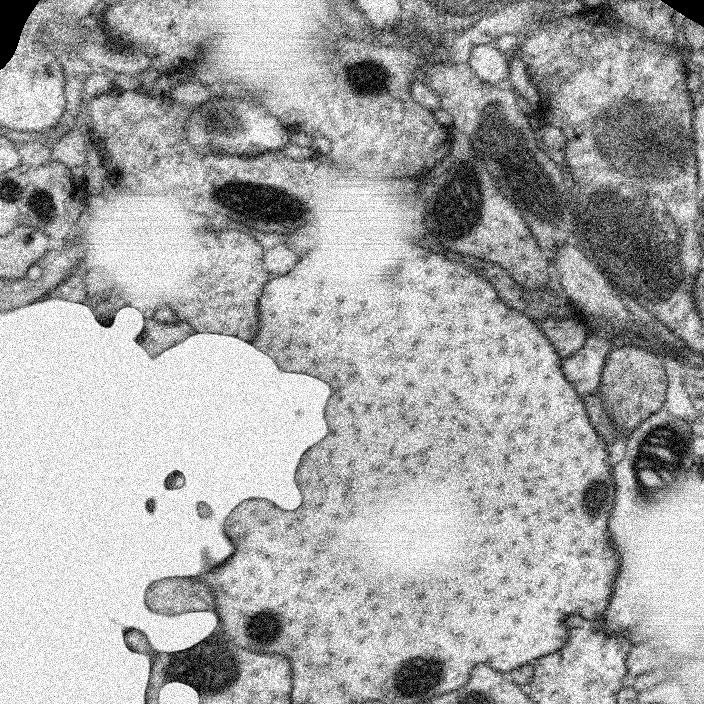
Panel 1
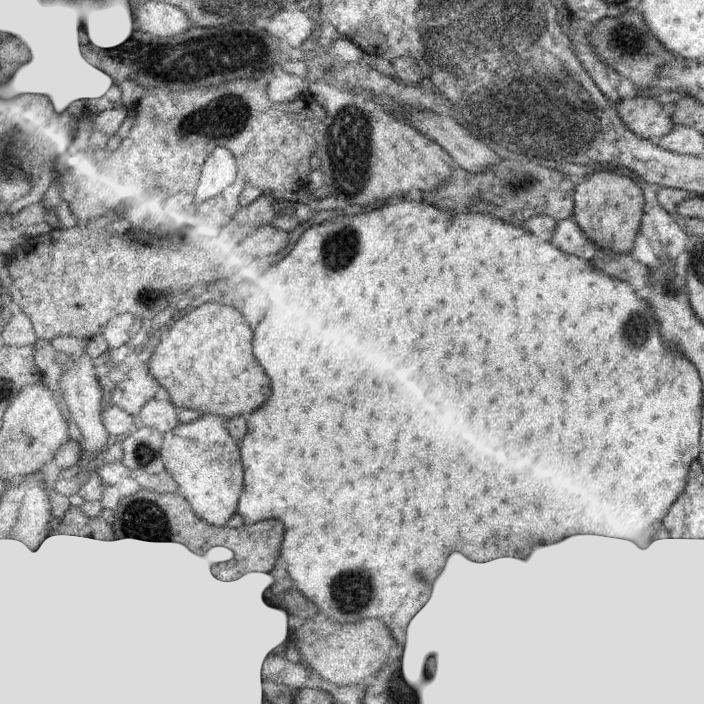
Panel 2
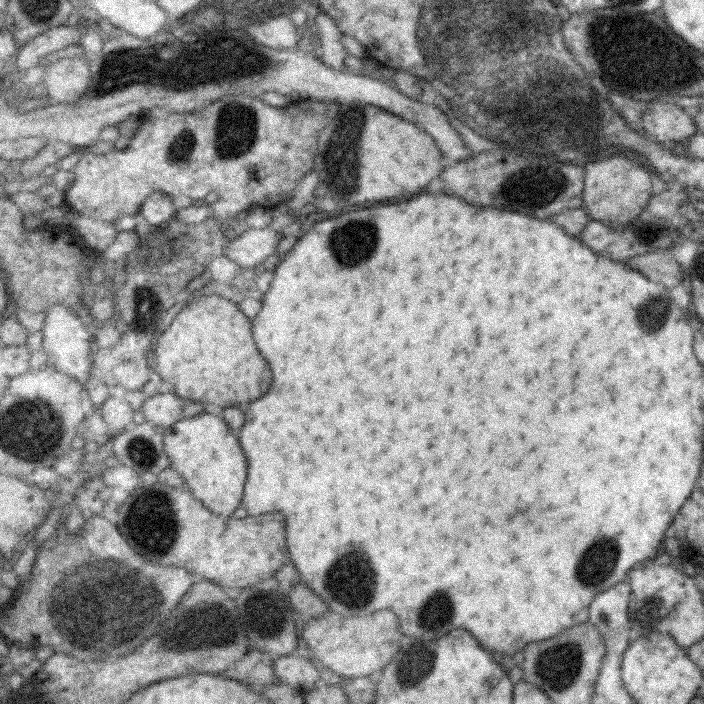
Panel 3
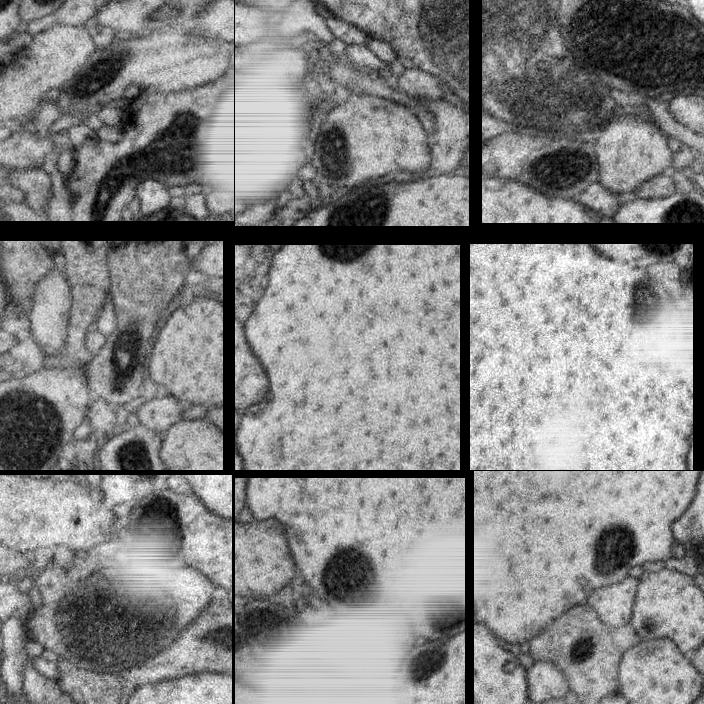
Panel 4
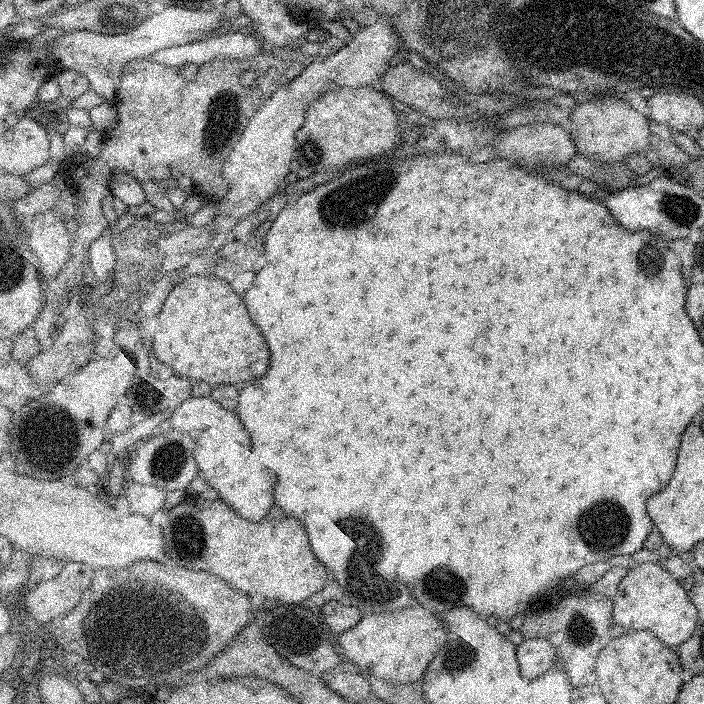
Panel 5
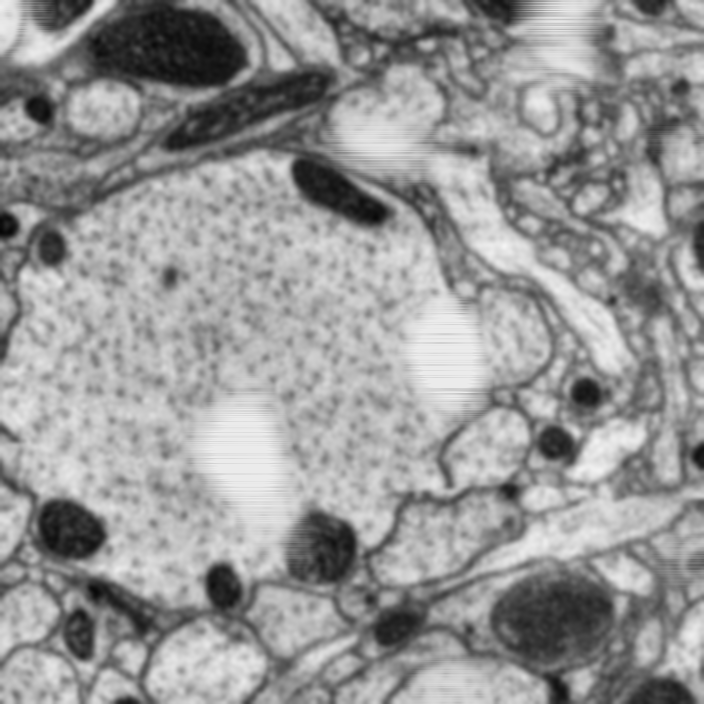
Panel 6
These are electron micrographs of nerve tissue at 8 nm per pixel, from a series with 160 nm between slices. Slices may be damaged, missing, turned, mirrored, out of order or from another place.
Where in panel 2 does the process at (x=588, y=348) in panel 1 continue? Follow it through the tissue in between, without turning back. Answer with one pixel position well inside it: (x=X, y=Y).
(x=569, y=237)

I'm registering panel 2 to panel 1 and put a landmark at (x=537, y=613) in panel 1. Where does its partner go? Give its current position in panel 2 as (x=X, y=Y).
(x=639, y=477)

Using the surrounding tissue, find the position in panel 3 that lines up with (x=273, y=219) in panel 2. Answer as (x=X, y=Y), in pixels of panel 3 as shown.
(x=279, y=223)

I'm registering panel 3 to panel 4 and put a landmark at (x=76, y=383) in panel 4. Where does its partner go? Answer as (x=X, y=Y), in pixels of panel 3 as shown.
(x=89, y=377)

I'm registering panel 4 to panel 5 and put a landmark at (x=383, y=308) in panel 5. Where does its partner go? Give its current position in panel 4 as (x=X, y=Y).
(x=387, y=329)

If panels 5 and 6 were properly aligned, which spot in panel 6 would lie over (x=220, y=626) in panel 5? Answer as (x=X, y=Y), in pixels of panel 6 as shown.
(x=481, y=612)

